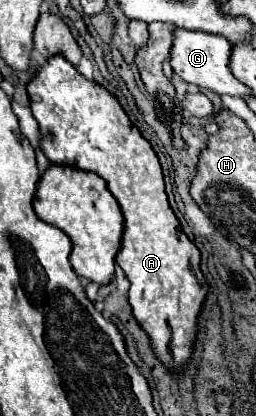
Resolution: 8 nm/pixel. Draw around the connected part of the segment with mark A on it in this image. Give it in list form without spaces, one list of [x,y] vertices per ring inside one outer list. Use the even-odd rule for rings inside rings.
[[[62,54],[48,58],[36,72],[36,76],[26,86],[32,106],[32,116],[36,118],[42,132],[52,132],[54,140],[42,140],[38,146],[42,154],[54,164],[72,164],[80,170],[94,172],[108,182],[108,190],[118,200],[124,214],[124,234],[116,262],[126,272],[130,280],[130,306],[138,324],[148,332],[156,356],[172,370],[180,370],[190,358],[192,342],[196,336],[196,318],[208,286],[200,272],[200,252],[180,230],[180,222],[174,216],[168,196],[164,192],[164,178],[158,158],[148,140],[142,138],[138,128],[130,122],[128,114],[120,106],[118,98],[110,94],[98,82],[86,80]]]

